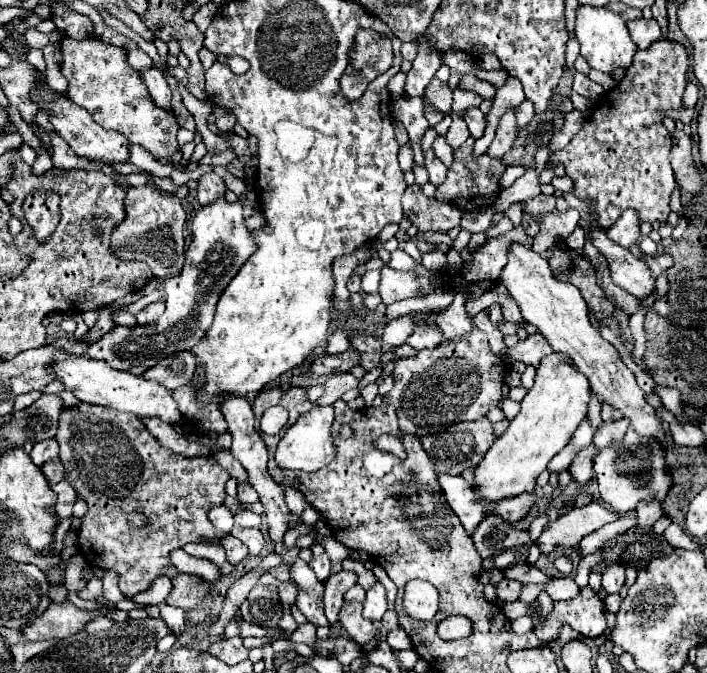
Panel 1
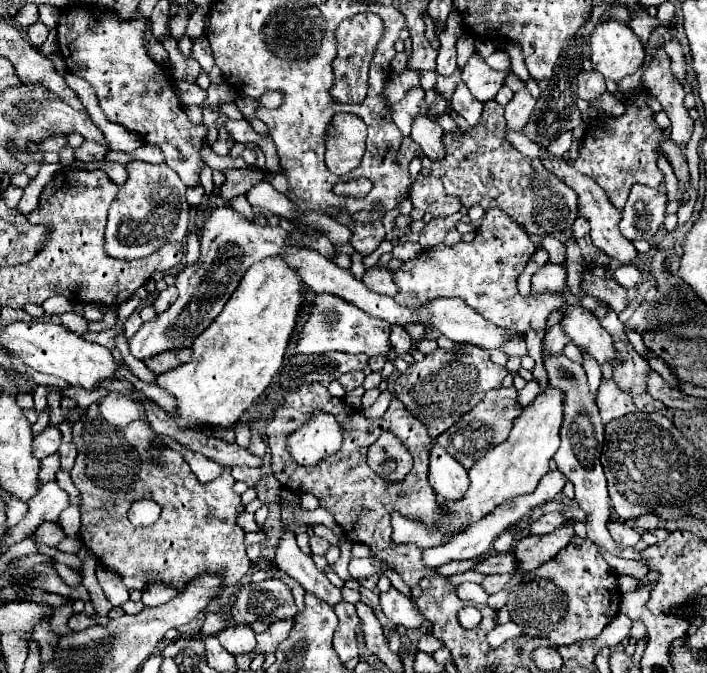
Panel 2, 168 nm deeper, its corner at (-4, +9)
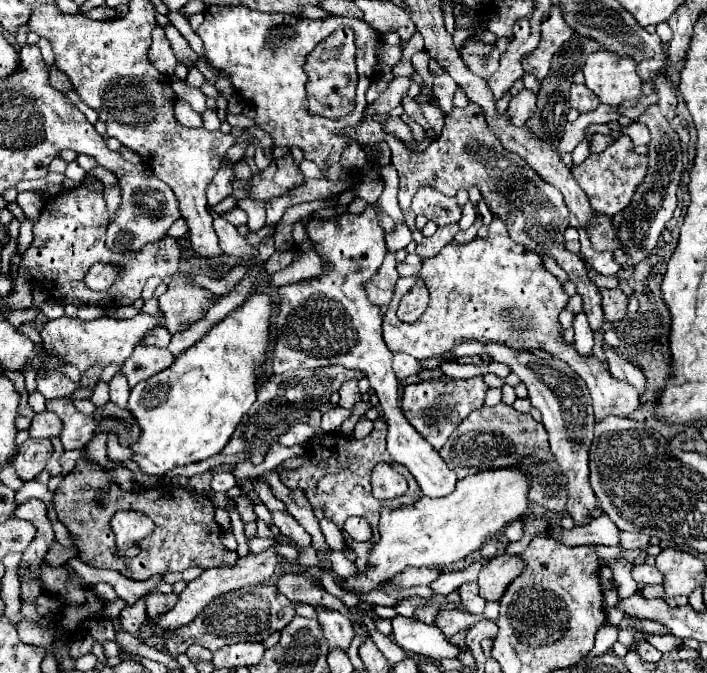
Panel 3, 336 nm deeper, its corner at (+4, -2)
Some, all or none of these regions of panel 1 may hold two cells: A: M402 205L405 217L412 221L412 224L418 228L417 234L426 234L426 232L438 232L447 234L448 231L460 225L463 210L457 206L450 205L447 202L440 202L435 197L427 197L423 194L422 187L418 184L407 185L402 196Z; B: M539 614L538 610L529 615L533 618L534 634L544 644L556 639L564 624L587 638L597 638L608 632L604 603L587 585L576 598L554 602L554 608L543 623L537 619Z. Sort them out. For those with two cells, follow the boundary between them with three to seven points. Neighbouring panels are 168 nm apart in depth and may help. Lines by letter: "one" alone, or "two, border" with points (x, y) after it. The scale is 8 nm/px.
A: one
B: one

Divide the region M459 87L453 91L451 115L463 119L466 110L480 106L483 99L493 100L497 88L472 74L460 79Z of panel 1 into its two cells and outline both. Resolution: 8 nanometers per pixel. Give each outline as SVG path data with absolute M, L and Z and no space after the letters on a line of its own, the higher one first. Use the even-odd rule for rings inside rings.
M466 74L459 82L460 89L472 91L479 94L482 99L493 100L497 88L485 80L481 80L472 74Z
M458 87L453 91L451 115L463 119L466 110L472 109L472 107L480 106L482 101L483 99L479 94L460 89L460 87Z

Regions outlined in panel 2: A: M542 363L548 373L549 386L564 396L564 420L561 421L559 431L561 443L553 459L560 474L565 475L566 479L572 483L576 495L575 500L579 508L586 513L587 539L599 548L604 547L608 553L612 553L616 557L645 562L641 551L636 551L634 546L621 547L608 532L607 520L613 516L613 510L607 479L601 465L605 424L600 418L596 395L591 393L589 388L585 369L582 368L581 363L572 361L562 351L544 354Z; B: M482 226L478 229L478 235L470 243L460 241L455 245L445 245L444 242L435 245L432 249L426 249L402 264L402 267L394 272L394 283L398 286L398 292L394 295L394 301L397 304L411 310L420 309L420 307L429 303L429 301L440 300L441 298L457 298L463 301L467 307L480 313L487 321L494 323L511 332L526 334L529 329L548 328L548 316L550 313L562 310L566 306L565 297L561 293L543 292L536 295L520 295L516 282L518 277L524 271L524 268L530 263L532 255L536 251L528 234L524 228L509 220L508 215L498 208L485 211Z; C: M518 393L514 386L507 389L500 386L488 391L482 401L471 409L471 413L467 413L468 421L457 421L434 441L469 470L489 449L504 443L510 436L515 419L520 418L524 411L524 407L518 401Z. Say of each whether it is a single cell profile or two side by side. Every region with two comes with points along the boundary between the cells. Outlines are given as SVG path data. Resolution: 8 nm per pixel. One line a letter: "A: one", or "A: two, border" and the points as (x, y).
A: one
B: one
C: one

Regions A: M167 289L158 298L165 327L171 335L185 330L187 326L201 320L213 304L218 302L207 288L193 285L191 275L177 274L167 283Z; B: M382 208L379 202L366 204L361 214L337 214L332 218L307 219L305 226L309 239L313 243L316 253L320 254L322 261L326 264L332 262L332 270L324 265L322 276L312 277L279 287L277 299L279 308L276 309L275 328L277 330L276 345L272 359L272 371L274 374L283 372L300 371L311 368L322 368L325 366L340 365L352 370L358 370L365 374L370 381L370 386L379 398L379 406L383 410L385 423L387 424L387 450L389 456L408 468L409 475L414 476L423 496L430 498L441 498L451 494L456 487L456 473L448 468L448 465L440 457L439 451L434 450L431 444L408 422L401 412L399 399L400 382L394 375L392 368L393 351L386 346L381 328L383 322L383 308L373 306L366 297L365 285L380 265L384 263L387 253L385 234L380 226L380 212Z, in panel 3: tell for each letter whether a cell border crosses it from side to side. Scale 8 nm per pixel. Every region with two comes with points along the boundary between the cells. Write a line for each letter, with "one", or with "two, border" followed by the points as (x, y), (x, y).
A: one
B: one

